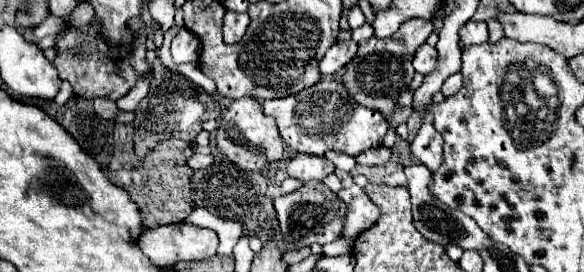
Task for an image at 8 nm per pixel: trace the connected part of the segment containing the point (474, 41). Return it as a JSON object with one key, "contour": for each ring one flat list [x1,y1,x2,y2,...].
{"contour":[[467,21,461,29,459,29,459,37,461,37,461,45,479,45,483,41,487,41,487,25,485,21]]}

